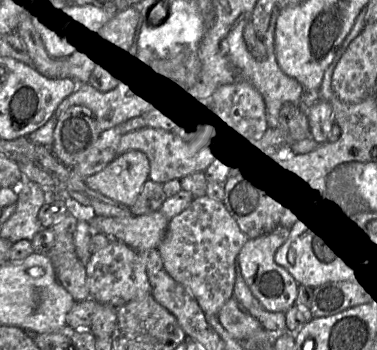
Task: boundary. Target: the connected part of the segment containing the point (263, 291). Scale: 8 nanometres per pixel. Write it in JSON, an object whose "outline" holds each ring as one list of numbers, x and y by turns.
{"outline":[[266,234,255,239,248,239,237,255,245,283,260,305,270,312,286,312,294,306,297,297,299,285,274,260,276,251,283,245,285,240,286,238,279,234]]}

